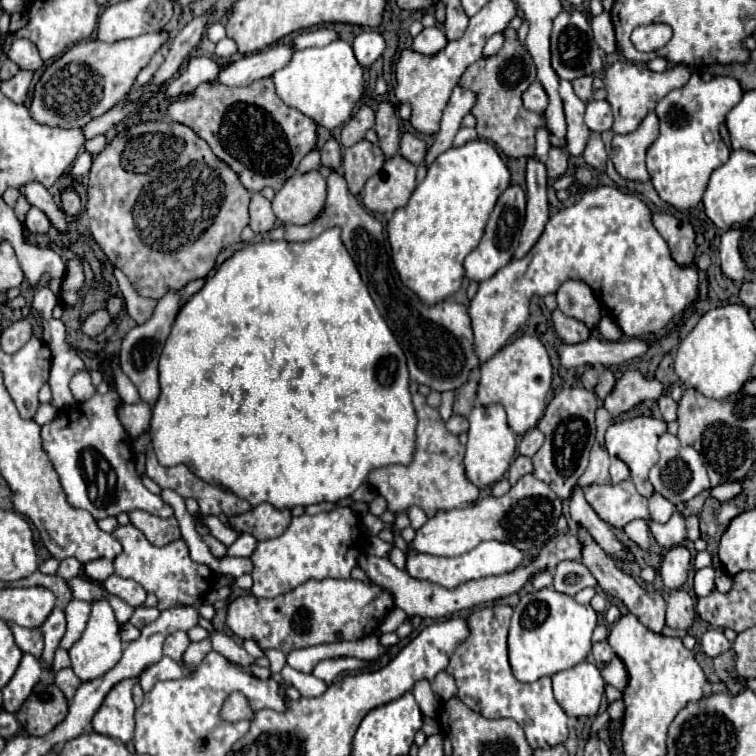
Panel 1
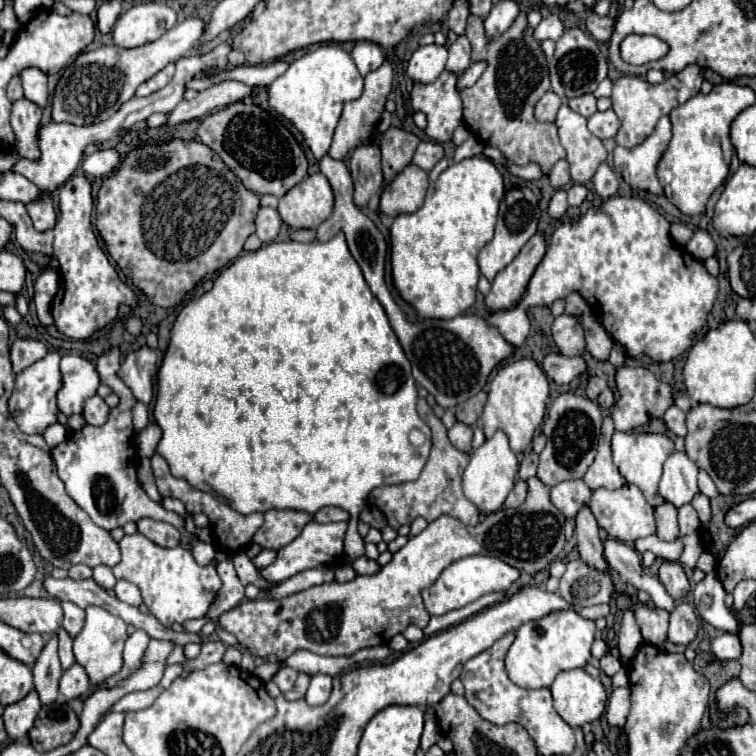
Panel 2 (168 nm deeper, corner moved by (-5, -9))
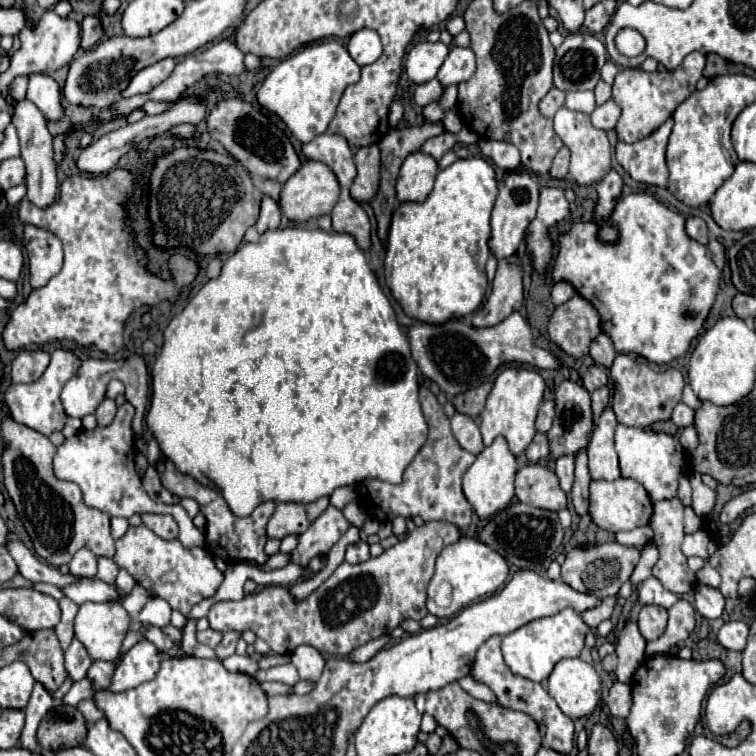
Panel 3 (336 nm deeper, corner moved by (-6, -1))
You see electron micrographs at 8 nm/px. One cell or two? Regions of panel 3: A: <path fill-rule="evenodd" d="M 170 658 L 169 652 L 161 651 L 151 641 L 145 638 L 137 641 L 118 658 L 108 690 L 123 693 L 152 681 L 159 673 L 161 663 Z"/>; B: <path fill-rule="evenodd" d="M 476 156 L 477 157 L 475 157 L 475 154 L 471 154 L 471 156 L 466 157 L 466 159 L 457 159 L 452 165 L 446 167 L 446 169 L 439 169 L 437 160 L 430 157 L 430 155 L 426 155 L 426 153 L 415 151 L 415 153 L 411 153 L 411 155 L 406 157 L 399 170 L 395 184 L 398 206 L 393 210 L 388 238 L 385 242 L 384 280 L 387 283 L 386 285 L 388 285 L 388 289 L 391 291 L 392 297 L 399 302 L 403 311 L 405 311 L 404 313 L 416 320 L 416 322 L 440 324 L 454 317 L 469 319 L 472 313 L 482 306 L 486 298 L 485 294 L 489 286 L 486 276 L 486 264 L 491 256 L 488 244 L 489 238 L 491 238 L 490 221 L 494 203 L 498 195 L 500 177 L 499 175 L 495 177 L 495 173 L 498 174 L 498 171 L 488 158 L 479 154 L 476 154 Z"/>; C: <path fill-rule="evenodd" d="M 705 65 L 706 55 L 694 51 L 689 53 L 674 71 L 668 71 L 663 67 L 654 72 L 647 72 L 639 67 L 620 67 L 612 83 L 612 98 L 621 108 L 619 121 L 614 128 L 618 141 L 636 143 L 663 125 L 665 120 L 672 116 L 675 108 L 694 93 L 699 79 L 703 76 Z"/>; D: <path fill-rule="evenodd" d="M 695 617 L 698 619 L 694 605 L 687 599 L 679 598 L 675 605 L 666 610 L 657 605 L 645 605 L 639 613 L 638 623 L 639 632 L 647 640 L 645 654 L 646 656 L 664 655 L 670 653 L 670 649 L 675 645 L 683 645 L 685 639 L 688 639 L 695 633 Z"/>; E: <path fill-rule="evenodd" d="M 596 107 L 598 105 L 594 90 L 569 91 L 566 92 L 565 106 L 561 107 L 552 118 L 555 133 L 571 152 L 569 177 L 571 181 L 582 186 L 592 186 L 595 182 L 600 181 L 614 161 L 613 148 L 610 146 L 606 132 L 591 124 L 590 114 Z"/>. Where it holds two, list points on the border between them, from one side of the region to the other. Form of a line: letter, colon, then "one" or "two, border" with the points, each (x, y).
A: one
B: two, border (440, 169), (435, 175), (430, 192), (423, 200), (417, 202), (406, 201), (398, 204)
C: one
D: two, border (668, 610), (664, 631), (655, 640), (647, 642)
E: two, border (564, 106), (577, 110), (589, 114)

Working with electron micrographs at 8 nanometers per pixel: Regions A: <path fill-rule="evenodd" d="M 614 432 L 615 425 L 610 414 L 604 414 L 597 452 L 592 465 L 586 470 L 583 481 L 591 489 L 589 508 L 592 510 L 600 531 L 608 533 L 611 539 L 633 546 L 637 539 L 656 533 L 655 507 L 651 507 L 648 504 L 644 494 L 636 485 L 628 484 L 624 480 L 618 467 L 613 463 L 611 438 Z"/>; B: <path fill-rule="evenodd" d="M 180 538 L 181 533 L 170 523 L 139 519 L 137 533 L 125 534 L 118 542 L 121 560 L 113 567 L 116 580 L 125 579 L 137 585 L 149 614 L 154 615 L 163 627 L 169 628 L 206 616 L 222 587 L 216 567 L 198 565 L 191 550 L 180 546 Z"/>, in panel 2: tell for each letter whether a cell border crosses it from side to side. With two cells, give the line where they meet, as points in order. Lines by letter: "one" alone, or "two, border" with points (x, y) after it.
A: two, border (626, 483), (613, 489), (600, 487), (591, 491)
B: two, border (137, 532), (141, 532), (161, 546), (179, 546)

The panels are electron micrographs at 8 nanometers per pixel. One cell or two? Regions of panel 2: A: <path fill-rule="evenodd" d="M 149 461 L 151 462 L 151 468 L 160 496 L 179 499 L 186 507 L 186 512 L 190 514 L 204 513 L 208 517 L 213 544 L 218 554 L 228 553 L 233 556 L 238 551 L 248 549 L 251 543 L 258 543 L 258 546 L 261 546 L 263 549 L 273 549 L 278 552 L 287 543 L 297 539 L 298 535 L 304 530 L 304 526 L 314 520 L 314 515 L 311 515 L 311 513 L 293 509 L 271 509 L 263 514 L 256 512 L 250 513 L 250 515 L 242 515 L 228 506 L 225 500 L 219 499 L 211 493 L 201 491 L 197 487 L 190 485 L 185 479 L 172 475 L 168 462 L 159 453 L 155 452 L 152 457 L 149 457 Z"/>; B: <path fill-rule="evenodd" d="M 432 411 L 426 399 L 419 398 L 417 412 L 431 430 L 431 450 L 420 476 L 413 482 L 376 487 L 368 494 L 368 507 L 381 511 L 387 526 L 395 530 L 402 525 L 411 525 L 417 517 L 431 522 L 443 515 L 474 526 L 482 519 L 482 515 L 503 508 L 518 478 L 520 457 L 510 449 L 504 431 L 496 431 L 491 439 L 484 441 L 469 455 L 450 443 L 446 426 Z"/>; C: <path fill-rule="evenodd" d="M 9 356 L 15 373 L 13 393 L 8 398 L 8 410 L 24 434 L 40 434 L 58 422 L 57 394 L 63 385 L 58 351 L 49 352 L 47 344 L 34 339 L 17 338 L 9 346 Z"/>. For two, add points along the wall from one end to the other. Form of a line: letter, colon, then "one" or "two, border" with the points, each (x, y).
A: two, border (263, 513), (263, 522), (253, 534), (253, 542)
B: two, border (470, 455), (462, 474), (462, 491), (482, 514)
C: two, border (49, 352), (32, 363), (15, 374)

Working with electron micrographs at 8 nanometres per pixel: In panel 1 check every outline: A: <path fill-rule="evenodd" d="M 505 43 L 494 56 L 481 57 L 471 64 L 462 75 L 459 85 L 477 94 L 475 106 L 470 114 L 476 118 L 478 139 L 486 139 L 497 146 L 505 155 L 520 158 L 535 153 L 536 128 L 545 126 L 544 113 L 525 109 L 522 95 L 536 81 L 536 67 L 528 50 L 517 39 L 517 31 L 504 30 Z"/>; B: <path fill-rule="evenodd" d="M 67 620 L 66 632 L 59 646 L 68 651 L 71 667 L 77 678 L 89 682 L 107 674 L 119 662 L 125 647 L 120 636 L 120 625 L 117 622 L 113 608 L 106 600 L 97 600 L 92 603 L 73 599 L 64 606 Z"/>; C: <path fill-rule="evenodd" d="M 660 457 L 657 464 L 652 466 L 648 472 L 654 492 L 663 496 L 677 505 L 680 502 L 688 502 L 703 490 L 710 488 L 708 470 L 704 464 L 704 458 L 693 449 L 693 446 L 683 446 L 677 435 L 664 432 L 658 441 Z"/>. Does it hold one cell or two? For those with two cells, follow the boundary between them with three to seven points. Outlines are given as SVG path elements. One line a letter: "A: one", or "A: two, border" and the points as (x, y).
A: one
B: two, border (92, 603), (82, 634), (67, 650)
C: one

